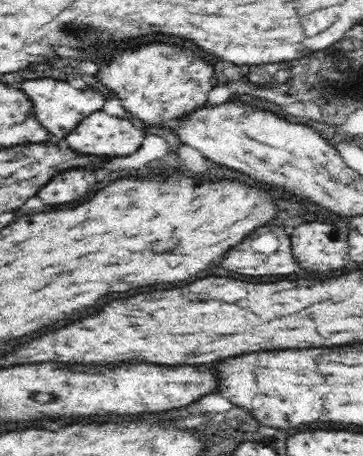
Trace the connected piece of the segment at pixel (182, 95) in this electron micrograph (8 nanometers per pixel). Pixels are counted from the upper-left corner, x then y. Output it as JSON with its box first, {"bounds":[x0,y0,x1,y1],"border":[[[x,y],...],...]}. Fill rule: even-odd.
{"bounds":[97,43,217,125],"border":[[[147,43],[147,45],[125,49],[125,51],[113,51],[111,63],[109,63],[109,55],[101,53],[97,59],[97,65],[99,65],[99,71],[97,71],[99,81],[119,95],[121,103],[129,113],[137,115],[141,121],[151,125],[163,125],[169,119],[181,119],[187,113],[195,111],[197,107],[205,105],[209,91],[212,91],[217,83],[215,69],[211,63],[195,55],[191,49],[183,49],[173,43]]]}

